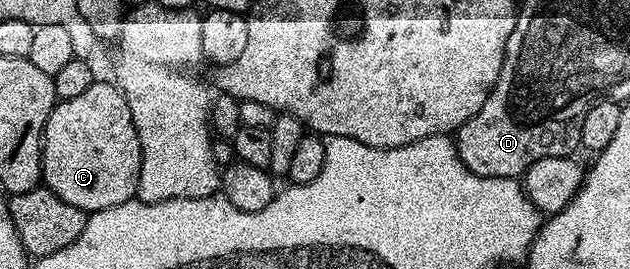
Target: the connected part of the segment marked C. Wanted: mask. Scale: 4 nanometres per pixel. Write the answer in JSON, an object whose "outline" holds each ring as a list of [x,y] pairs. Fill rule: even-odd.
{"outline":[[[95,79],[88,91],[73,99],[58,101],[48,115],[42,136],[42,181],[45,188],[60,195],[64,203],[72,203],[72,207],[80,207],[88,215],[135,200],[140,179],[142,148],[136,135],[136,123],[132,123],[132,111],[128,111],[128,103],[124,103],[124,95],[117,85],[106,81]]]}

